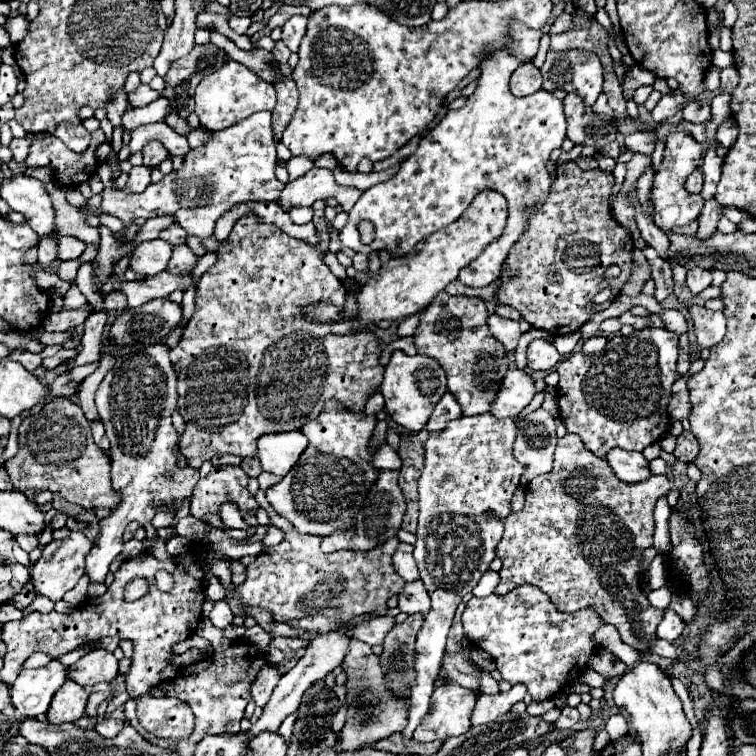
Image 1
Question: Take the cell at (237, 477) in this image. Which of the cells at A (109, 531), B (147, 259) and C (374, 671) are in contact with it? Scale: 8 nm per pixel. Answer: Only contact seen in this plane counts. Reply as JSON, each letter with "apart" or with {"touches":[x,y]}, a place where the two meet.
{"A":{"touches":[194,488]},"B":"apart","C":"apart"}

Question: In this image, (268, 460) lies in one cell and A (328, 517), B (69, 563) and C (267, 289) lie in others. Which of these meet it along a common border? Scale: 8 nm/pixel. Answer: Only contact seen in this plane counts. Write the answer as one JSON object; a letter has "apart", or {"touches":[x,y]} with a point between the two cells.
{"A":{"touches":[301,452]},"B":"apart","C":{"touches":[273,432]}}

